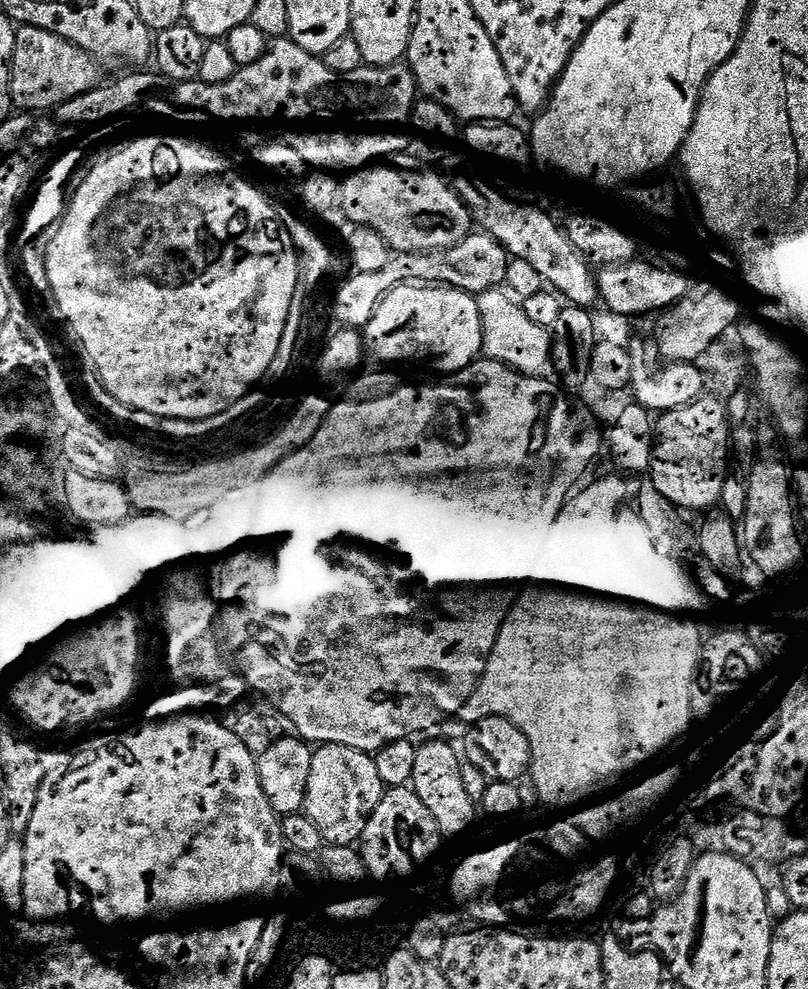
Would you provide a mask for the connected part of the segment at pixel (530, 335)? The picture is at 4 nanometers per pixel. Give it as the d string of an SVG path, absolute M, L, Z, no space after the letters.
M488 289L479 295L477 300L479 317L482 318L481 353L487 359L505 364L523 376L549 379L555 373L551 333L531 322L521 305L505 291Z

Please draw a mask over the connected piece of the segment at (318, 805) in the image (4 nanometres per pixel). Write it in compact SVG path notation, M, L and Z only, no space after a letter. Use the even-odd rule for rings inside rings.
M322 744L313 751L310 782L306 782L304 812L322 830L325 845L352 846L363 837L366 822L374 814L386 791L378 776L375 759L350 746Z

